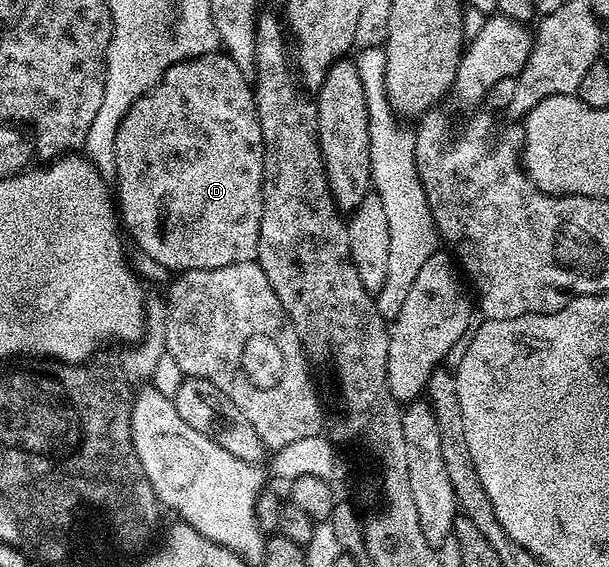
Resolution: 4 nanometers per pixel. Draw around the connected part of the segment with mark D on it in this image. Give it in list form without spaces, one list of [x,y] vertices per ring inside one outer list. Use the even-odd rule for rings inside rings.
[[[226,53],[199,55],[196,59],[186,59],[184,63],[173,65],[165,72],[162,81],[152,91],[148,91],[131,106],[117,131],[113,187],[117,192],[117,215],[129,239],[129,234],[131,234],[132,241],[136,243],[134,246],[138,250],[144,251],[153,261],[157,261],[157,265],[167,268],[168,272],[182,273],[197,269],[221,269],[225,265],[249,263],[255,259],[257,237],[261,233],[261,213],[263,212],[261,125],[257,121],[252,84],[245,72]]]

